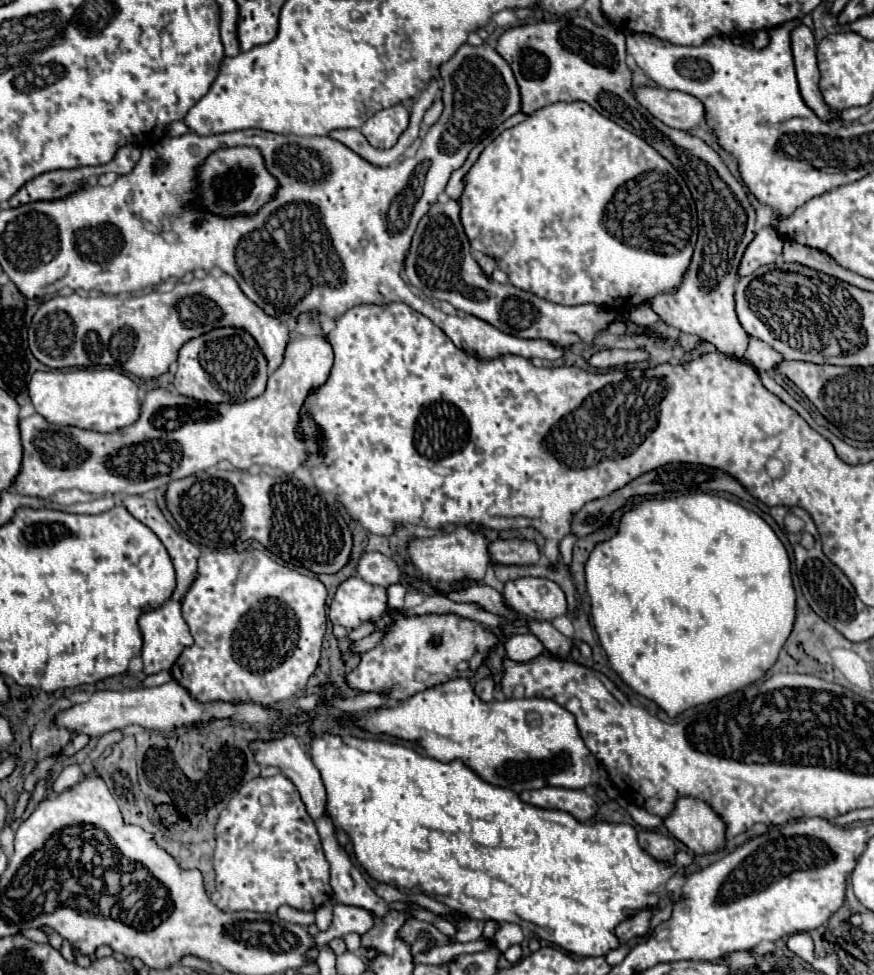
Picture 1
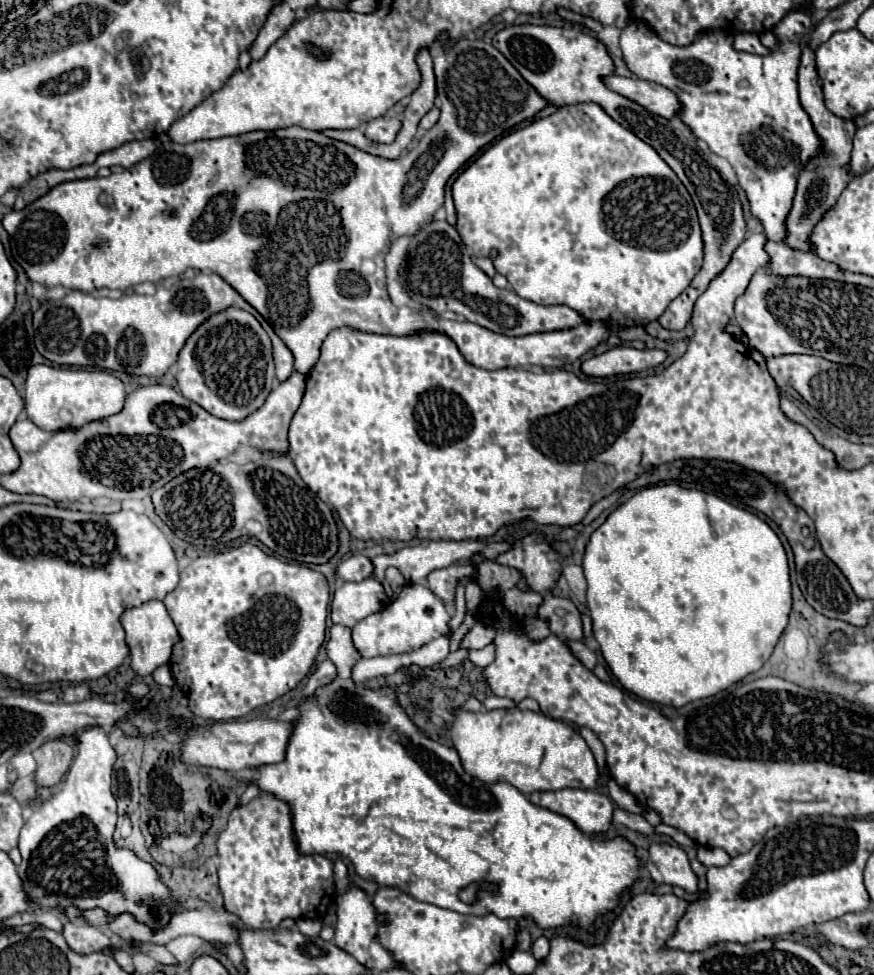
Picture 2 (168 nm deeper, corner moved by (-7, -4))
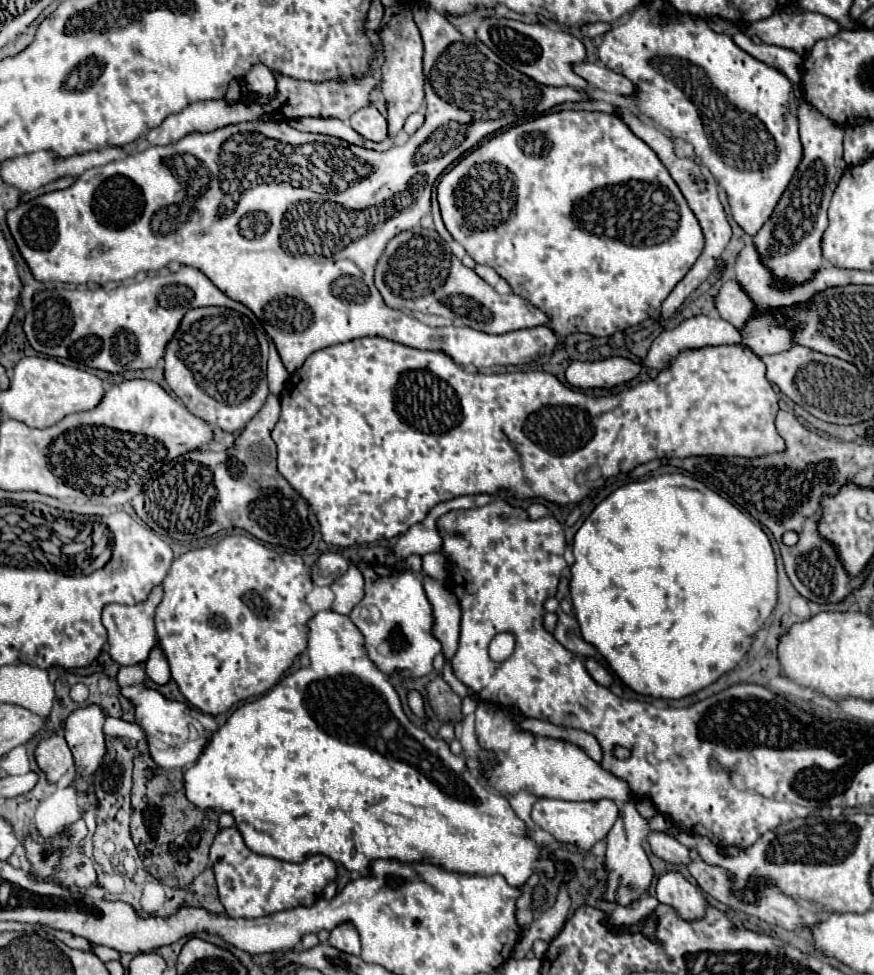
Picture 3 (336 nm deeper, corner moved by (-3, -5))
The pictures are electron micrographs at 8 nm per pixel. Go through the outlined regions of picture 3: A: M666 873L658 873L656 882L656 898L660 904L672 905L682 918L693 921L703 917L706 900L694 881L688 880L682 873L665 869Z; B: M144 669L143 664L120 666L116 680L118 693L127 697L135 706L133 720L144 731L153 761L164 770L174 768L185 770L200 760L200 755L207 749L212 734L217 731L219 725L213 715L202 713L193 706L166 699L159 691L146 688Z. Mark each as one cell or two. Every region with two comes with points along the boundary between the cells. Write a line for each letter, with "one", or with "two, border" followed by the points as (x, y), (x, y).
A: one
B: one

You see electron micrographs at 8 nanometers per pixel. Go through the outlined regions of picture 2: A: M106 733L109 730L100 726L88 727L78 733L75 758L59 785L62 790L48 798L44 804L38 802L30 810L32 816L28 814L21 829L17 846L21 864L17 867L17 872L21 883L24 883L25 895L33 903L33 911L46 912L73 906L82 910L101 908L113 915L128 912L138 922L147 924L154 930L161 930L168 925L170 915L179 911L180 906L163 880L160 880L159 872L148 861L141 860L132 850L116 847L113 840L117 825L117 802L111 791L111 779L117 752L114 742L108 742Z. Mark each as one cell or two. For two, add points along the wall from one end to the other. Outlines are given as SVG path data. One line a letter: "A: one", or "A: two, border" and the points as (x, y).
A: one

